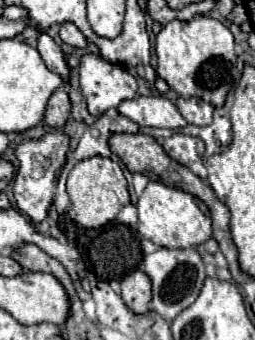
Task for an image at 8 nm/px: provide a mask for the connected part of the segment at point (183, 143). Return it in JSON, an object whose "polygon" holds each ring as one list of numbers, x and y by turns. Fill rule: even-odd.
{"polygon":[[175,133,169,139,165,139,163,143,165,153,175,159,177,163,189,167,193,165,197,159,201,159,201,155,205,153,205,143,199,137,191,137,191,135,183,135,183,133]]}

